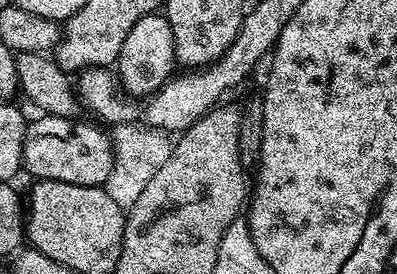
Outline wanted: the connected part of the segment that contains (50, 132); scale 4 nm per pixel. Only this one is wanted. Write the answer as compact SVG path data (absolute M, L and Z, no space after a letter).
M39 114L38 120L31 122L26 129L24 137L24 153L22 154L23 168L34 174L35 180L51 179L52 181L64 181L72 185L88 185L89 187L101 187L112 171L114 161L114 149L111 136L97 122L81 123L81 118L65 119L59 115Z

